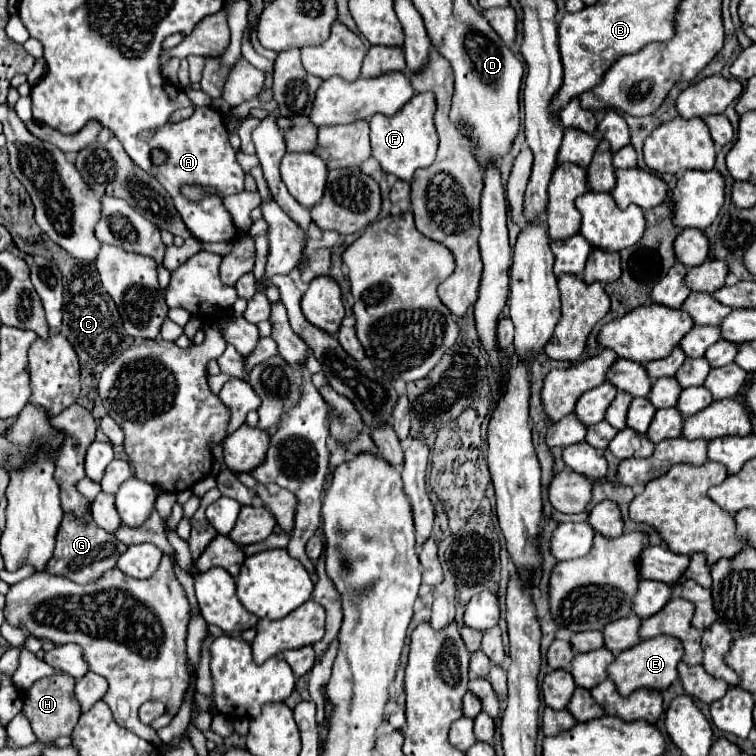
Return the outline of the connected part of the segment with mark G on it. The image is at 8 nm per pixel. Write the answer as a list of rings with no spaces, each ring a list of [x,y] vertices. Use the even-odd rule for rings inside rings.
[[[66,513],[60,523],[60,529],[56,535],[56,549],[46,565],[46,571],[52,575],[70,577],[76,583],[90,583],[100,575],[104,575],[108,569],[112,569],[124,551],[126,551],[126,545],[122,545],[112,533],[96,527],[92,517],[78,519]]]

